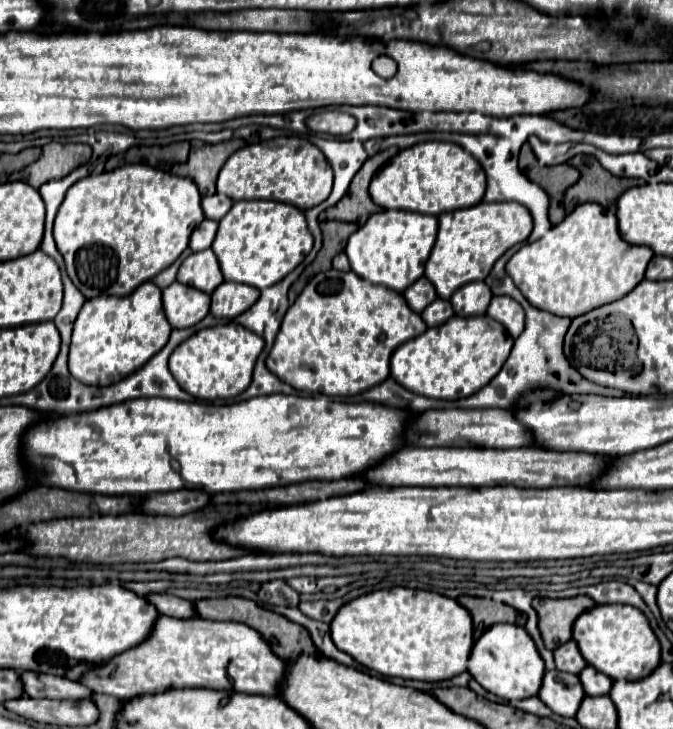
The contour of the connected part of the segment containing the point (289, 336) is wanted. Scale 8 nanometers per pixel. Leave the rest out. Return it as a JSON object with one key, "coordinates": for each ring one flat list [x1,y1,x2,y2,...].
{"coordinates":[[336,269,318,273,310,279,304,291,298,295,294,305,284,315,280,333,276,335,274,347,266,359,266,367,284,383,292,385,298,391,322,393,322,395,358,395,390,375,390,355,392,351,406,343,408,339,424,333,426,325,418,313,408,309,402,293,376,287,352,271,342,273]]}

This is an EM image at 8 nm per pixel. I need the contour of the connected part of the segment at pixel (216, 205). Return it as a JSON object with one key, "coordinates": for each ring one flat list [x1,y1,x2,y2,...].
{"coordinates":[[210,195,210,197,204,197,202,199,202,211,206,215,206,219,216,219,220,221,232,207,232,201,224,195]]}

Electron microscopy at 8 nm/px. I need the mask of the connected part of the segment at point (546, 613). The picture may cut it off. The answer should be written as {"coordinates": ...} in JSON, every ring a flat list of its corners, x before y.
{"coordinates":[[590,597,574,599,534,599,534,609,540,617,540,631,546,647,550,651,558,649,572,639,572,625,576,617,594,607,596,603]]}

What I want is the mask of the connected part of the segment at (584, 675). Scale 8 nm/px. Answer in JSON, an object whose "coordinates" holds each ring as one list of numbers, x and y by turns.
{"coordinates":[[586,667,582,673,580,673,580,681,584,683,584,691,590,695,590,697,600,697,600,695,608,695,610,689,612,689,612,679,602,675,600,671,596,671,594,667]]}

